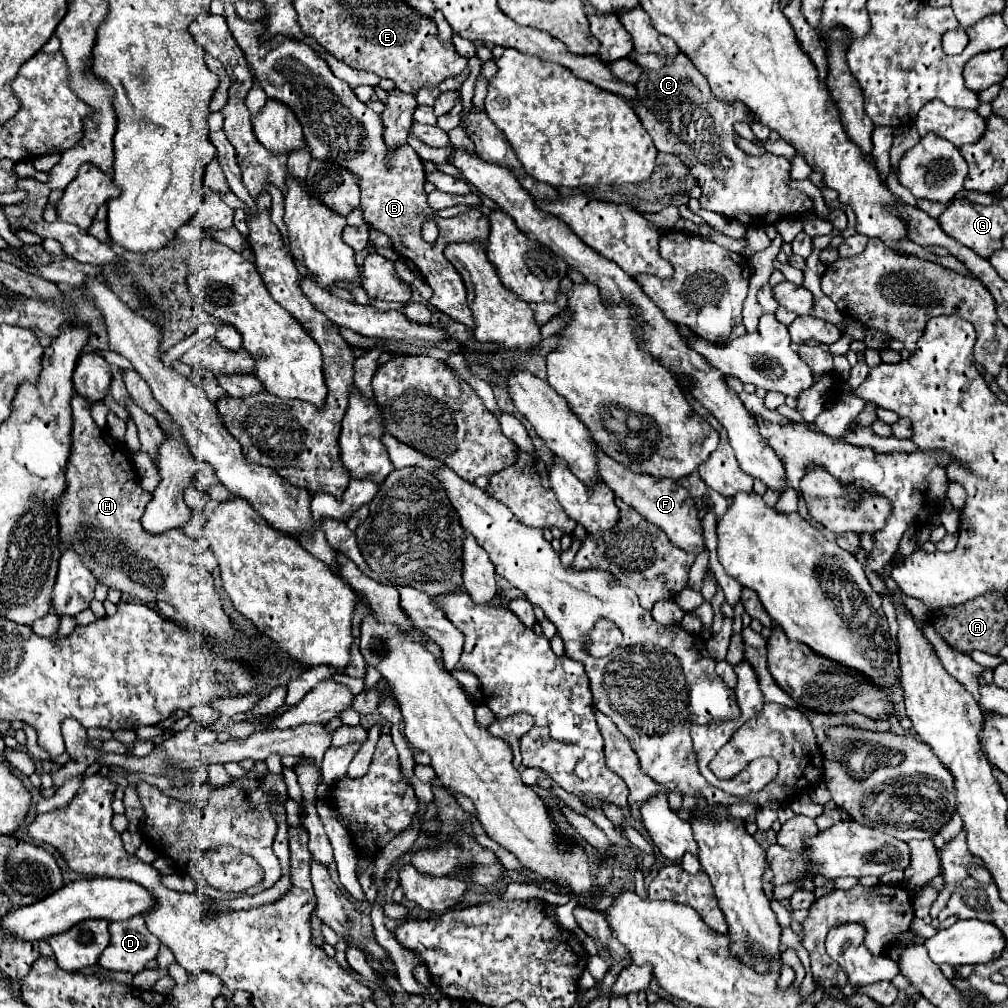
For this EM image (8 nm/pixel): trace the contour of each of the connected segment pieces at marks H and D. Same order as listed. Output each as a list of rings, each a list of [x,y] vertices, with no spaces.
[[[82,395],[72,397],[72,453],[66,467],[66,491],[56,501],[56,515],[60,523],[60,541],[68,545],[74,553],[78,553],[84,561],[84,565],[92,571],[92,575],[98,579],[98,583],[106,585],[108,589],[118,589],[120,593],[140,599],[144,603],[152,601],[166,601],[170,603],[180,617],[200,631],[206,631],[210,637],[220,641],[234,641],[236,631],[228,619],[228,615],[222,609],[220,597],[214,589],[214,577],[198,565],[195,552],[205,552],[209,549],[208,540],[200,541],[187,537],[181,528],[175,528],[163,534],[150,534],[145,531],[140,519],[152,499],[152,493],[144,491],[140,485],[138,471],[134,467],[134,461],[130,457],[130,451],[124,443],[110,437],[106,429],[96,427],[92,415],[90,415],[90,403],[84,401]]]
[[[142,917],[122,923],[110,923],[110,945],[104,949],[96,965],[108,971],[128,971],[132,975],[144,971],[150,959],[156,959],[160,939],[152,935]]]

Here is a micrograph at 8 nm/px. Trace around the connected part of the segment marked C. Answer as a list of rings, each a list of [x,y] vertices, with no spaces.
[[[678,53],[676,57],[652,57],[652,55],[632,55],[632,57],[644,69],[644,77],[640,77],[640,81],[636,83],[640,101],[630,101],[630,105],[634,107],[644,129],[652,137],[654,147],[662,153],[676,155],[682,161],[682,165],[688,167],[690,175],[696,179],[696,183],[702,189],[700,195],[702,209],[720,213],[728,219],[736,219],[746,227],[768,227],[782,217],[790,215],[802,217],[804,213],[812,211],[812,199],[806,193],[788,187],[790,161],[786,157],[774,153],[766,153],[766,157],[750,157],[736,147],[734,143],[736,133],[732,125],[737,122],[752,124],[757,118],[746,105],[720,103],[710,91],[706,77],[692,65],[692,61],[684,53]]]

